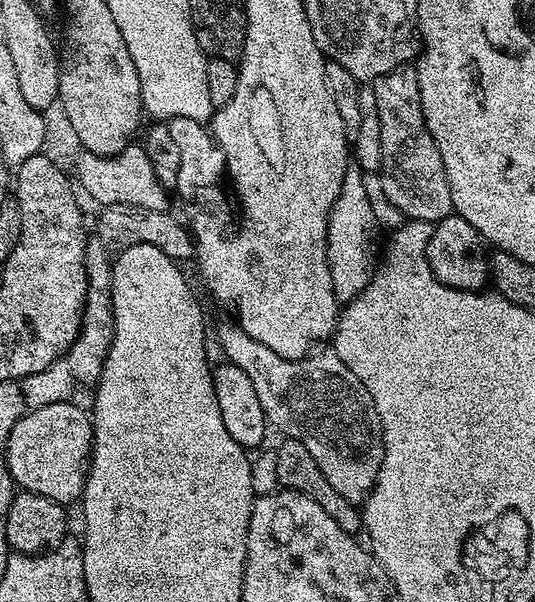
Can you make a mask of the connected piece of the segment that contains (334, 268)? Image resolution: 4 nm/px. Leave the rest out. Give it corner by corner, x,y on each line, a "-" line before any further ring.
349,165
346,176
342,180
342,188
328,213
326,232
330,280
337,302
341,304
353,302
374,276
378,255
382,250
382,238
380,242
380,230
376,227
376,222
380,226
385,226
385,231
391,232
399,228
404,221
406,221
404,213
394,208
394,204
390,204
386,196
386,188
382,188
379,173
363,174
359,166

